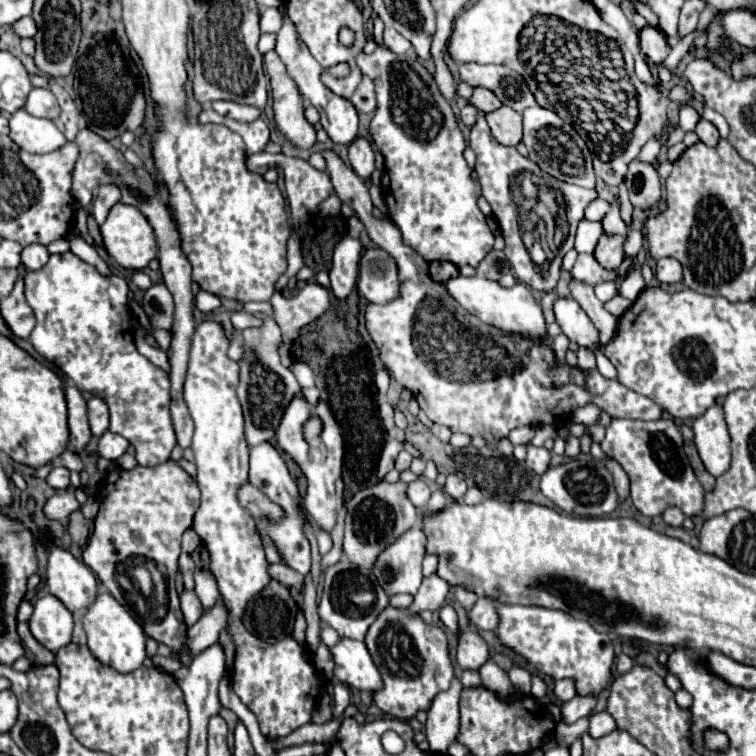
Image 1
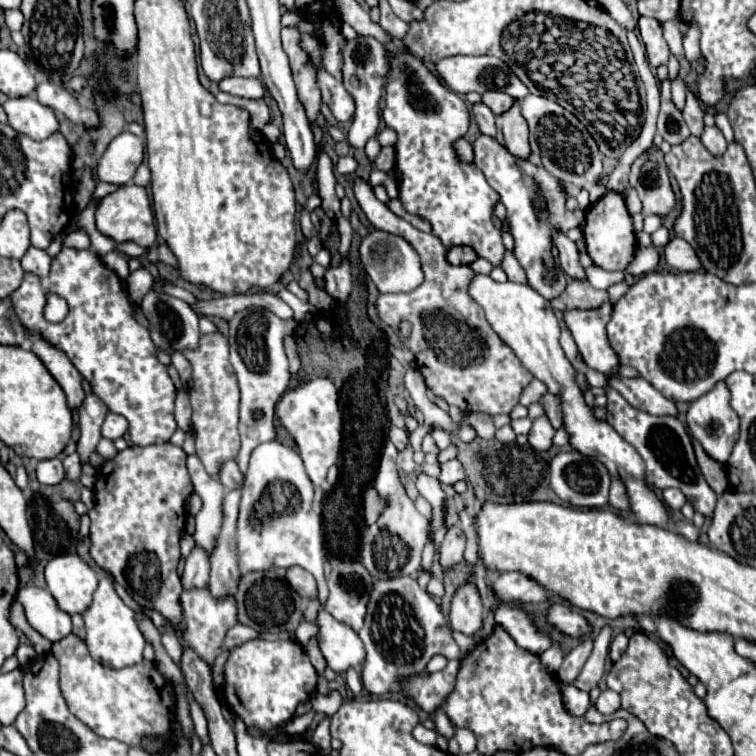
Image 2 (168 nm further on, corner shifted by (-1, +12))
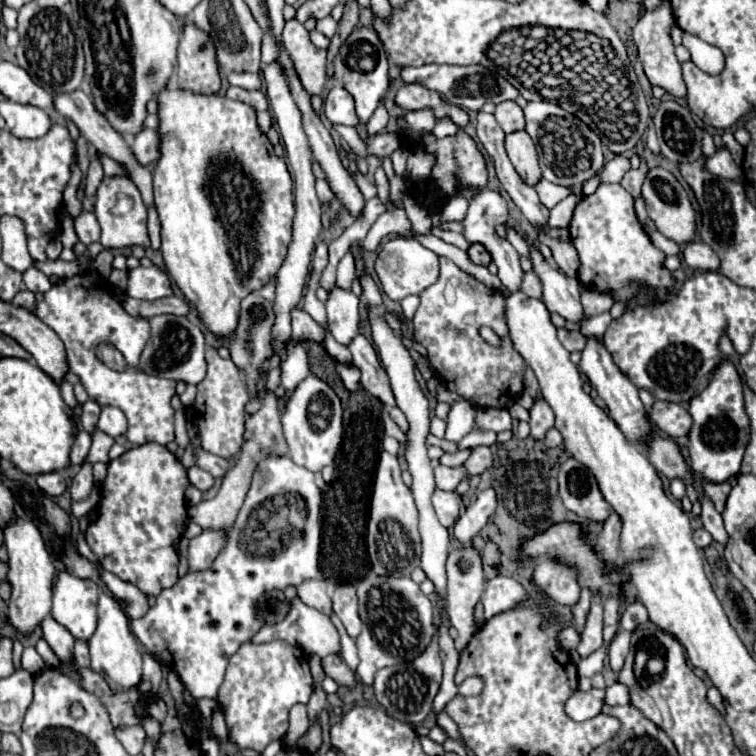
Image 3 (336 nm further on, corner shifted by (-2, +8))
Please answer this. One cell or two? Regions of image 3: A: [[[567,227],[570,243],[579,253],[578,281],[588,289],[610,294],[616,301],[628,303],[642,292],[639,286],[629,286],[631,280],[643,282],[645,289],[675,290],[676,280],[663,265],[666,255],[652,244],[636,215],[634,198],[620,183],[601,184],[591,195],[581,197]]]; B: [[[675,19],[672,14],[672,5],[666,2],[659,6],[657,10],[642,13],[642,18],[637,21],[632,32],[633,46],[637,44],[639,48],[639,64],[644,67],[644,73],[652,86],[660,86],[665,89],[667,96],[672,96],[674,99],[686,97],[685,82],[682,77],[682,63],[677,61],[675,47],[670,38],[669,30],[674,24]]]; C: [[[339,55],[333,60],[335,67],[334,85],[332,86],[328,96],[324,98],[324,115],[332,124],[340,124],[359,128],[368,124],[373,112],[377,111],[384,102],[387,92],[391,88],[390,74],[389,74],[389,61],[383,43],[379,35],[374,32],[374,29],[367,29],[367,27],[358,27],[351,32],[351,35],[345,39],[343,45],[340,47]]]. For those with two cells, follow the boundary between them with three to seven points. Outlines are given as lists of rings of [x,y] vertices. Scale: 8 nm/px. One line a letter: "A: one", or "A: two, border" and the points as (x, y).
A: one
B: one
C: two, border (335, 84), (340, 85), (352, 97), (355, 113), (360, 125)

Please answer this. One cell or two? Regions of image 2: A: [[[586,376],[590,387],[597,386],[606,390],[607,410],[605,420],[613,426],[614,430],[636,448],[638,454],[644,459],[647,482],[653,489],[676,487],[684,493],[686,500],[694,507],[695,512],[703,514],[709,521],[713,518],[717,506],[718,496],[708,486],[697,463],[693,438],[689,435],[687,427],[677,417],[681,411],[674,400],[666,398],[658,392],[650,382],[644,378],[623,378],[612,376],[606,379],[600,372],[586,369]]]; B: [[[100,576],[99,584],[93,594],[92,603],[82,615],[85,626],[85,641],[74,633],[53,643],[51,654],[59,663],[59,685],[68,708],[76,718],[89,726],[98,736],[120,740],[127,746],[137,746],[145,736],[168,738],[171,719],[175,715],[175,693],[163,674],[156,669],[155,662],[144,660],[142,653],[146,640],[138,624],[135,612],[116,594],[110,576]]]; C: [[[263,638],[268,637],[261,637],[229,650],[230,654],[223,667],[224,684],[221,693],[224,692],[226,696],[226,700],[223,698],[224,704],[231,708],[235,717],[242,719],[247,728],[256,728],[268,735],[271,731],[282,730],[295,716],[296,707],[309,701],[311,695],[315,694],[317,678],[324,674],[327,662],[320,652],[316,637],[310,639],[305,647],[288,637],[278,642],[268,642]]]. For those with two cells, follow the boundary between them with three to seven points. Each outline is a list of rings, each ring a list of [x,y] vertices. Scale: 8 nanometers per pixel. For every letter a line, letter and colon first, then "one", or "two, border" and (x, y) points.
A: two, border (607, 379), (607, 382), (635, 407), (654, 415), (674, 415), (676, 417)
B: two, border (85, 641), (89, 654), (96, 661), (115, 669), (143, 661)
C: two, border (305, 647), (306, 655), (318, 675)

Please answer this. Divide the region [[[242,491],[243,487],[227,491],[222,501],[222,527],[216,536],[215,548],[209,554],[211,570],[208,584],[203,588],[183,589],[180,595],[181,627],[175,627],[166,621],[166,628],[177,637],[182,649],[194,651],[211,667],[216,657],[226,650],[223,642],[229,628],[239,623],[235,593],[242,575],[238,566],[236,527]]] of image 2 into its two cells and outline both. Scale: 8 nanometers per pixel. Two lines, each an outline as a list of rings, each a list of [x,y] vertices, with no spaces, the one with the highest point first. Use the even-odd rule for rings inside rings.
[[[243,487],[226,492],[222,501],[222,527],[216,536],[215,548],[209,554],[211,570],[209,590],[214,597],[235,595],[241,573],[238,566],[236,527]]]
[[[204,585],[203,588],[183,589],[180,595],[180,607],[182,608],[181,627],[175,627],[166,621],[166,628],[177,637],[182,649],[194,651],[203,662],[212,667],[216,657],[226,650],[223,648],[223,642],[229,628],[239,623],[235,595],[214,597],[208,585]]]

